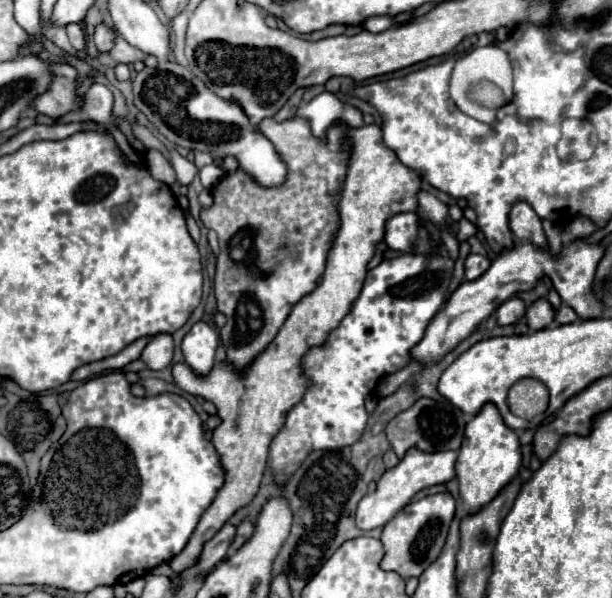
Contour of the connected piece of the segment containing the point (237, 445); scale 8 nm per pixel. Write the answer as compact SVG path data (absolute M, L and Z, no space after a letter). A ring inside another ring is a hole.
M369 124L369 126L361 126L361 128L351 128L349 130L349 138L353 140L353 152L351 152L351 160L349 160L349 168L347 168L347 178L343 184L343 192L341 192L341 200L339 200L339 218L341 218L341 226L337 232L337 238L333 242L333 248L329 250L327 256L327 268L323 274L321 284L307 294L289 314L289 318L285 320L283 328L279 330L279 334L275 336L275 340L267 346L267 350L263 354L257 356L257 360L251 364L251 368L243 374L237 374L227 362L215 366L207 378L199 378L193 374L193 370L187 364L175 364L173 366L173 378L177 382L179 388L183 388L189 394L199 394L205 400L211 400L217 406L217 416L221 418L221 424L213 430L213 446L217 450L221 468L225 470L225 482L221 486L221 490L217 492L215 500L211 502L211 506L205 510L205 514L201 516L191 540L187 542L187 546L183 548L181 554L177 554L169 566L175 572L181 572L189 566L195 564L203 544L213 538L213 534L217 534L217 530L227 522L229 516L233 516L239 508L243 508L247 502L251 502L251 498L255 496L261 476L267 468L267 456L269 456L269 446L271 440L277 436L277 432L281 430L281 426L285 424L285 414L297 404L301 402L305 390L309 388L309 378L305 376L303 370L303 356L313 348L313 346L323 346L325 338L329 338L329 334L341 324L341 318L345 318L345 314L349 314L353 302L357 300L357 294L361 292L365 274L367 274L367 264L375 254L377 244L383 240L385 234L385 220L391 218L393 214L399 212L415 212L418 208L417 194L421 190L421 176L417 174L417 170L407 168L405 164L401 164L401 160L397 158L397 154L385 146L383 142L383 130L377 124Z

